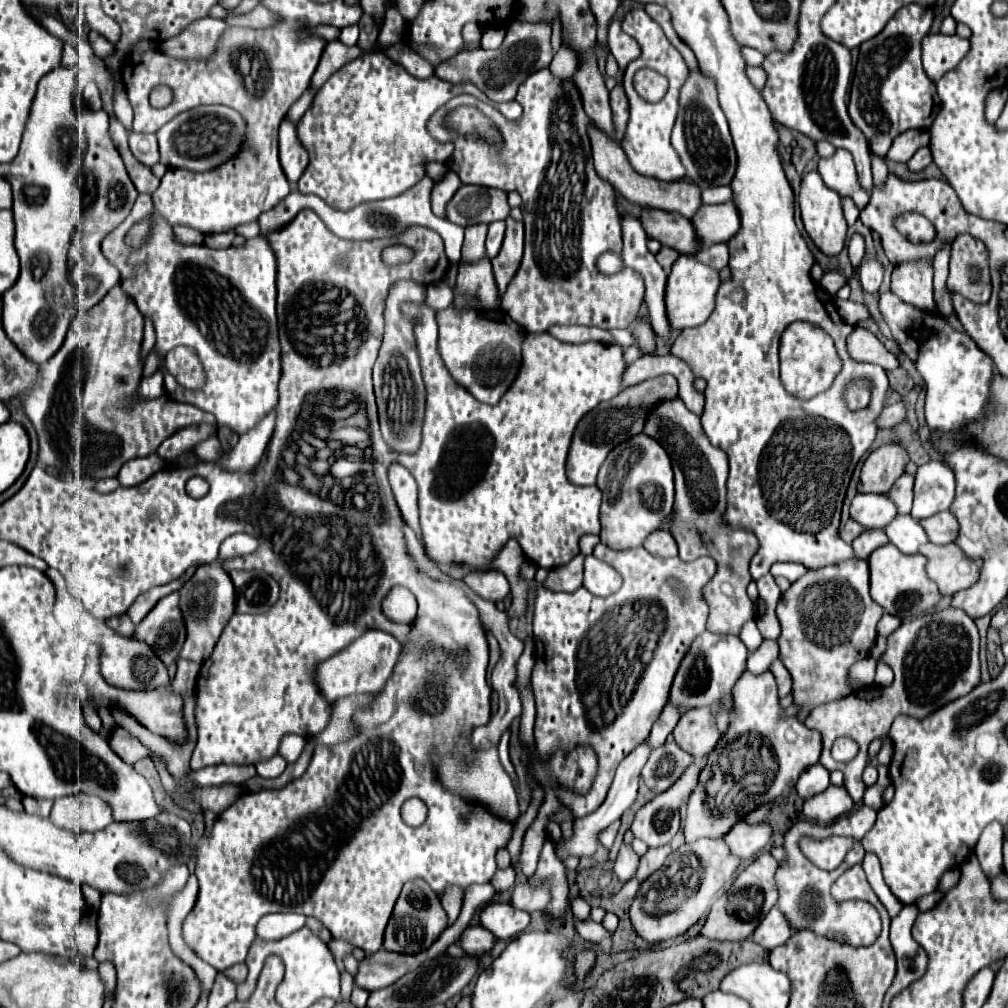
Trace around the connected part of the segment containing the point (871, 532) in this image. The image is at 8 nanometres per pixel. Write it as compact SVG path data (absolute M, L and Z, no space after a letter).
M866 529L856 541L852 541L852 549L856 553L856 557L860 559L868 559L872 551L876 551L878 547L890 543L890 539L886 537L886 533L882 529Z

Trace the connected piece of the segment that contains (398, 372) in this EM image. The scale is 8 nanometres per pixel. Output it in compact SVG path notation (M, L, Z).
M412 279L396 281L390 287L386 309L384 309L384 321L386 321L384 339L382 339L382 347L380 347L376 365L374 365L374 393L376 393L376 403L378 403L380 429L382 429L384 441L400 453L414 453L418 449L422 417L424 417L424 401L426 401L412 325L400 313L400 305L408 301L422 303L424 297L426 297L424 285L418 285Z

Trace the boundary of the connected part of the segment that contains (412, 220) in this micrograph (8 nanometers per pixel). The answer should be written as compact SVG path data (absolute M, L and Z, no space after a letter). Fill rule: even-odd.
M424 177L418 185L414 185L412 189L408 189L406 193L392 197L392 199L382 199L382 201L370 201L370 203L362 203L356 205L348 211L340 211L330 207L324 199L316 197L316 195L302 195L298 191L290 193L290 197L286 197L282 201L282 205L274 207L274 211L270 213L262 213L262 217L258 219L260 229L264 235L270 235L278 229L282 229L284 225L288 225L294 215L302 209L314 209L318 213L318 217L326 223L326 227L336 233L342 239L384 239L384 237L398 237L402 233L406 233L406 229L410 229L412 225L420 225L420 227L428 227L432 231L436 231L444 242L445 253L451 263L459 263L461 260L461 249L464 241L464 229L460 225L454 225L452 221L446 219L438 219L434 217L432 209L430 209L430 195L432 195L432 187L434 181L430 177Z

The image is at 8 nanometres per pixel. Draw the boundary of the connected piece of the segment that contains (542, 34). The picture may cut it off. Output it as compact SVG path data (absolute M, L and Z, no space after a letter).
M514 19L506 31L506 39L500 45L500 49L496 49L496 51L484 51L484 49L462 51L462 53L458 53L458 57L452 57L446 65L438 65L436 75L454 85L460 85L462 81L472 81L492 101L510 101L510 99L514 99L518 85L530 73L550 65L550 61L554 57L554 49L550 45L550 35L552 35L552 25L544 19L536 21L536 23Z

